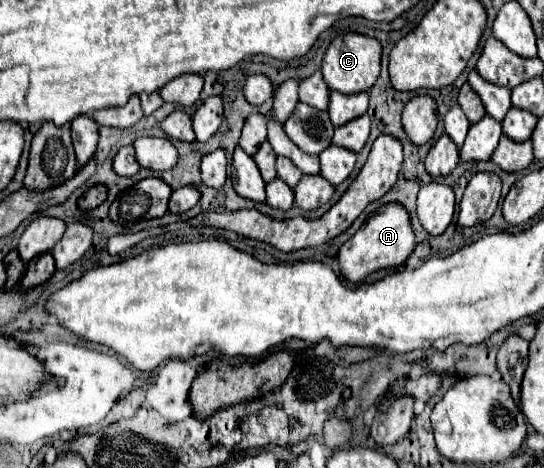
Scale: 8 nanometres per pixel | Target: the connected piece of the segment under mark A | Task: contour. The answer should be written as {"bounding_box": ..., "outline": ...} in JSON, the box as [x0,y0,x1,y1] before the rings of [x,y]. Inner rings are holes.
{"bounding_box":[337,204,415,282],"outline":[[[385,204],[381,206],[337,252],[337,260],[341,266],[341,274],[347,282],[361,282],[367,274],[381,270],[381,268],[391,268],[391,266],[401,266],[405,260],[411,256],[415,250],[415,234],[411,228],[409,214],[405,206],[401,204]]]}

